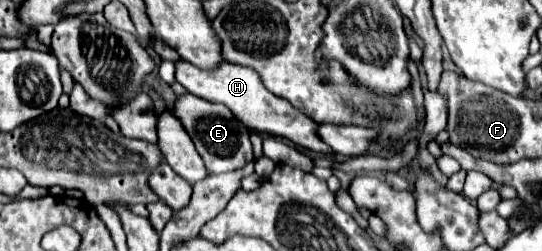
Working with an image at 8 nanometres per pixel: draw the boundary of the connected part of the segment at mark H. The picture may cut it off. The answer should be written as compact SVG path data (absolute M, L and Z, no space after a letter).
M179 59L175 63L175 77L177 81L193 95L213 101L213 103L221 103L227 109L231 109L231 113L235 117L239 117L249 129L257 129L263 135L275 135L275 137L285 137L289 141L293 141L295 145L301 145L305 149L311 151L331 151L315 133L317 125L315 121L309 121L309 117L305 117L303 113L297 113L297 109L293 109L293 105L289 105L289 101L281 99L281 97L273 97L265 85L261 83L259 75L249 69L249 67L241 67L241 65L231 65L221 61L223 65L217 65L217 69L197 69L195 65L189 65L185 59Z

